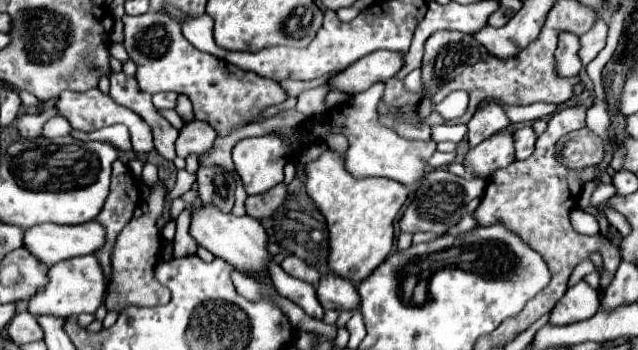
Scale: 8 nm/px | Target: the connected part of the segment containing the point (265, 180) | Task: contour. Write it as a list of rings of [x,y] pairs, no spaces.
[[[275,133],[241,139],[233,147],[233,163],[247,195],[269,191],[283,179],[283,165],[289,161],[291,149]]]

